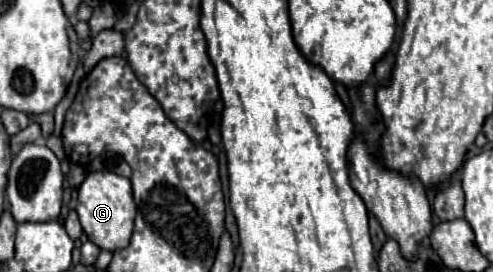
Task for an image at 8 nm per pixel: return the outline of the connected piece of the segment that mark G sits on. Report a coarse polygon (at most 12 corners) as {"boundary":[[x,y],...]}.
{"boundary":[[88,173],[78,189],[84,233],[100,249],[130,243],[130,179]]}

